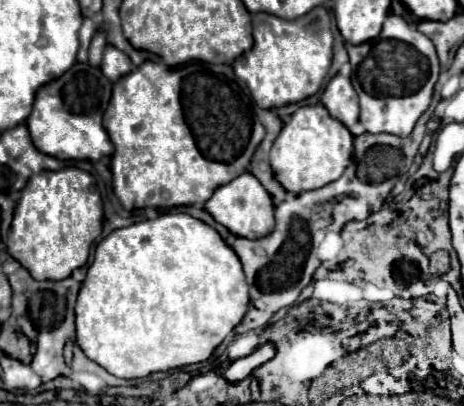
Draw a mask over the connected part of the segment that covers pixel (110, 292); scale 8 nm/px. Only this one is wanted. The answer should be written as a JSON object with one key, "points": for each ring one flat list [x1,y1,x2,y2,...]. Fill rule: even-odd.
{"points":[[162,213,152,221,142,221,142,223,130,225,130,227,124,227,124,229,116,229,96,245,94,263,88,267,86,279,80,287,78,301,76,301,76,343,82,347,82,351,88,359,102,365,108,373,122,377,122,379,142,379,142,377,148,377,150,373,170,371,170,369,178,369,184,365,194,365,194,363,206,361,214,353,214,349,224,341,224,337,242,321,242,317,248,311,248,303,250,303,248,285,246,285,246,277,242,271,240,259,222,241,218,231,186,213]]}

